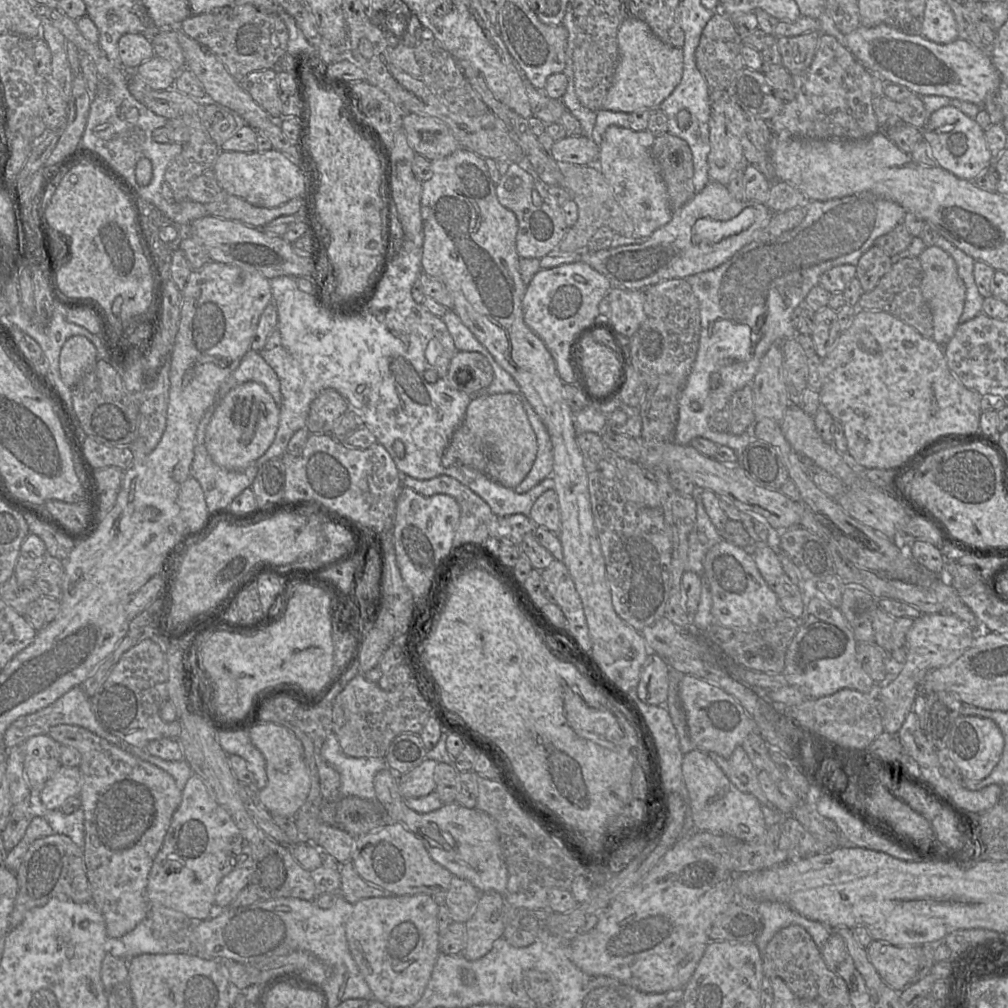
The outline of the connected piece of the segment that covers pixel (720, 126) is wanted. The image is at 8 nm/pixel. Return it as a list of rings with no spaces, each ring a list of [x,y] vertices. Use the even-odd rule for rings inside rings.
[[[713,109],[708,122],[710,152],[708,154],[710,181],[729,184],[732,177],[739,171],[744,171],[749,165],[738,137],[731,129],[730,123],[723,113]]]

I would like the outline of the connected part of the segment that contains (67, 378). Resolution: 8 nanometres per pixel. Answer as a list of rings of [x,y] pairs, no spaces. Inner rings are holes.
[[[76,335],[66,340],[59,355],[62,381],[73,388],[97,362],[95,346],[84,336]]]

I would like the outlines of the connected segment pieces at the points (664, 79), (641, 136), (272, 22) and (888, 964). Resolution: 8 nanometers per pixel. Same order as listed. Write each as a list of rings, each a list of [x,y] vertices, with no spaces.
[[[633,17],[621,23],[617,41],[619,60],[602,109],[631,114],[640,109],[659,108],[682,79],[682,48],[665,44],[645,22]]]
[[[612,125],[607,128],[599,145],[599,171],[610,185],[613,195],[634,226],[632,237],[648,238],[658,228],[666,225],[672,218],[667,187],[661,171],[652,155],[655,137],[648,130],[634,131]]]
[[[250,4],[233,5],[192,15],[183,20],[179,28],[188,37],[214,53],[238,82],[252,72],[277,70],[279,62],[287,53],[288,31],[283,20]]]
[[[873,940],[866,948],[868,957],[882,980],[901,992],[913,983],[921,960],[921,946],[894,946]]]

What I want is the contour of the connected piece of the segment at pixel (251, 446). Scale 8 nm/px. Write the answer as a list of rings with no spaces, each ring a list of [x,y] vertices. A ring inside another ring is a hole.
[[[257,382],[234,387],[220,401],[205,433],[207,451],[213,461],[229,471],[242,471],[260,458],[273,443],[279,426],[280,406]]]

